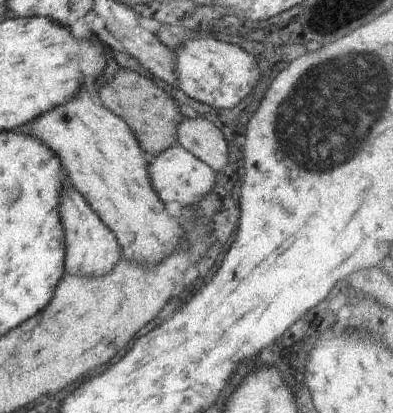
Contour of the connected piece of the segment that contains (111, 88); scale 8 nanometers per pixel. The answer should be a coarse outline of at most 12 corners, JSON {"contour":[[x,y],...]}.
{"contour":[[119,69],[98,89],[143,151],[178,144],[181,112],[151,77]]}

